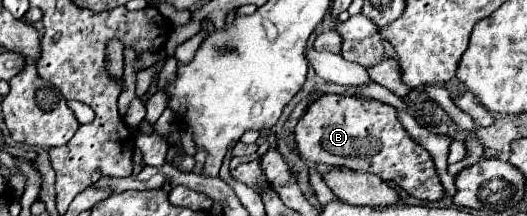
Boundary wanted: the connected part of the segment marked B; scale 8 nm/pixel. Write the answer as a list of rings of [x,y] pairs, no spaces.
[[[324,94],[318,100],[314,100],[304,112],[304,116],[298,120],[294,128],[294,142],[296,142],[296,152],[310,164],[332,166],[332,168],[346,166],[356,172],[372,172],[386,182],[394,180],[410,196],[422,200],[438,200],[444,196],[444,188],[436,174],[432,156],[408,136],[408,132],[396,118],[396,110],[378,100],[362,100],[358,96],[342,96],[342,94]]]

